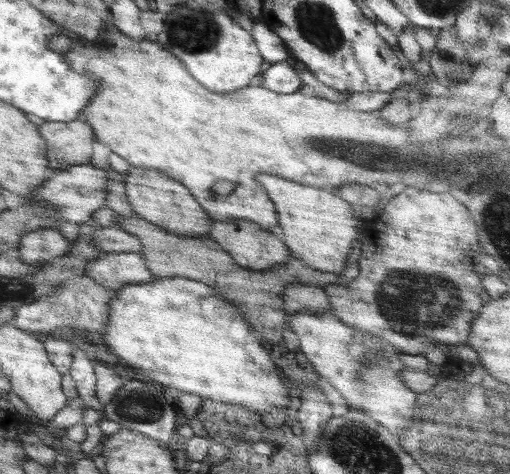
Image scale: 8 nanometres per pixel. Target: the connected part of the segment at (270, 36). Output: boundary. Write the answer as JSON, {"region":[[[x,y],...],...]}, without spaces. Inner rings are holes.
{"region":[[[255,21],[250,33],[265,62],[275,64],[292,58],[284,41],[263,21]]]}

